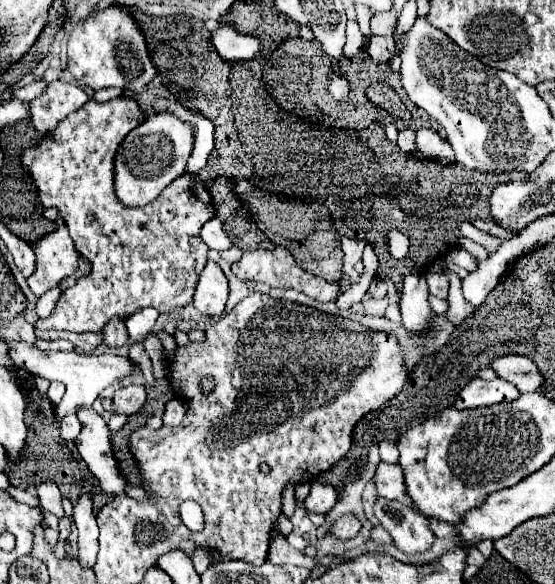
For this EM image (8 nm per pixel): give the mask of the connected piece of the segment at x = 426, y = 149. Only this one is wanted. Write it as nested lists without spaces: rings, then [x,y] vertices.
[[[419,128],[417,130],[417,138],[415,138],[415,148],[425,156],[425,158],[433,158],[437,162],[443,164],[453,164],[453,150],[451,146],[431,128]]]

